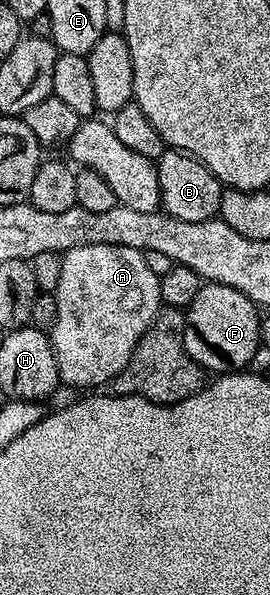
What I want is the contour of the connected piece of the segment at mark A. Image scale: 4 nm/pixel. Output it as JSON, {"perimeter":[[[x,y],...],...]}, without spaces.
{"perimeter":[[[90,244],[62,253],[61,282],[54,292],[57,304],[55,321],[49,329],[53,354],[57,360],[59,379],[64,385],[95,390],[98,384],[110,385],[129,362],[137,342],[149,330],[161,311],[159,278],[149,270],[143,253],[129,246]]]}

